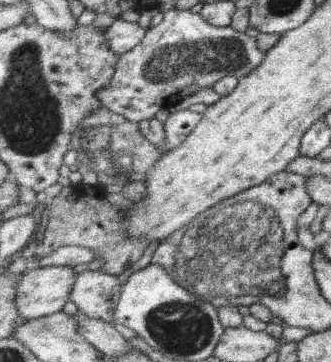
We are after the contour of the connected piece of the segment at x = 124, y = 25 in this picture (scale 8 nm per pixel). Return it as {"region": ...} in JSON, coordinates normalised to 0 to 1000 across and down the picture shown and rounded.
{"region":[[[350,52],[320,83],[320,99],[332,133],[360,152],[396,141],[414,130],[441,99],[444,77],[435,77],[417,58],[372,58]]]}

